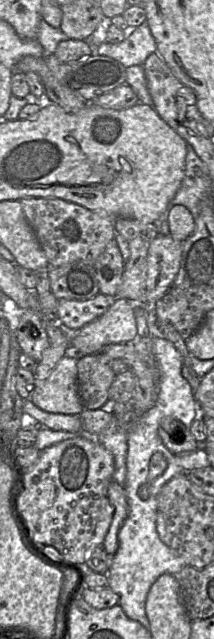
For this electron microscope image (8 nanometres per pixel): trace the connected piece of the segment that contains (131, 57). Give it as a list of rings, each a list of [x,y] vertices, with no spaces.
[[[147,22],[135,29],[130,29],[125,39],[120,43],[102,41],[99,36],[85,40],[92,47],[92,52],[111,57],[123,66],[143,65],[152,53],[157,52],[156,41]]]

